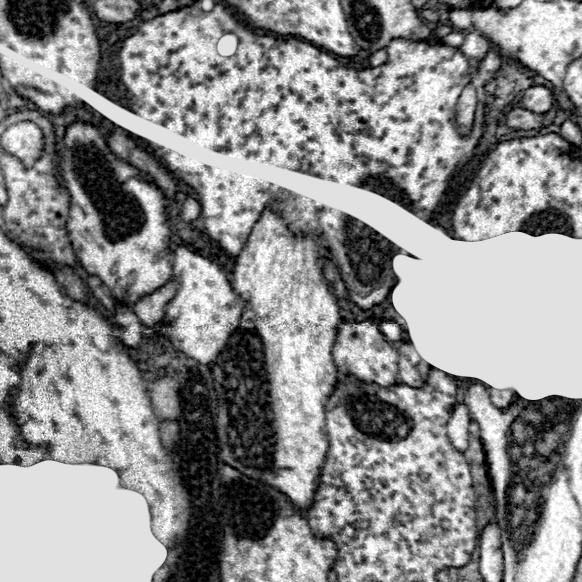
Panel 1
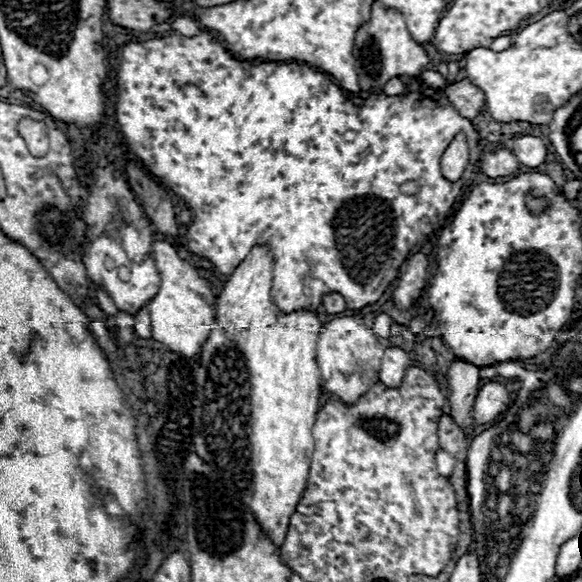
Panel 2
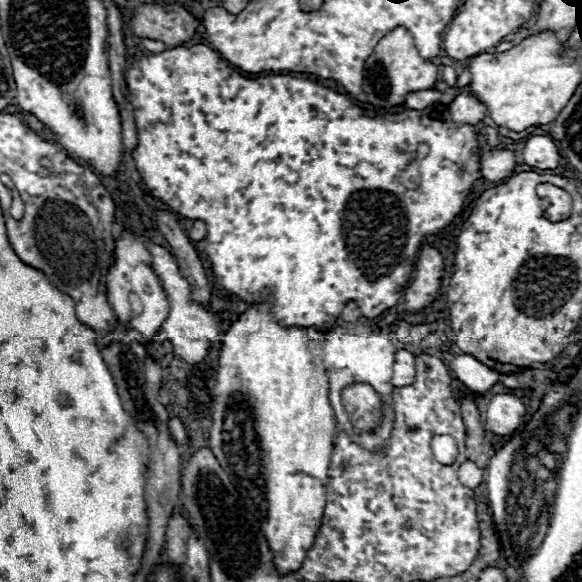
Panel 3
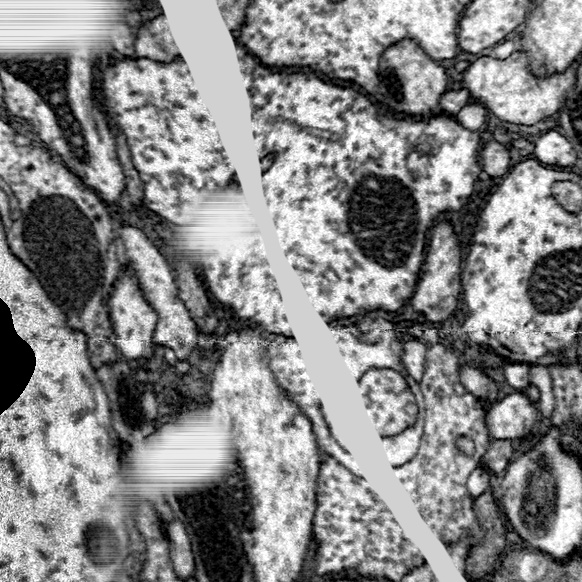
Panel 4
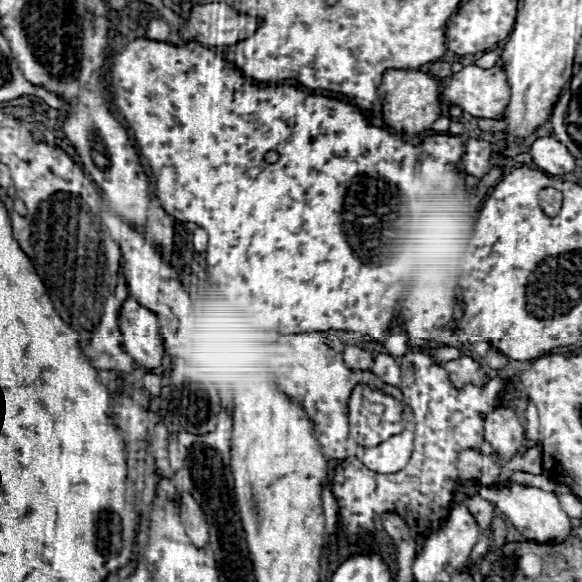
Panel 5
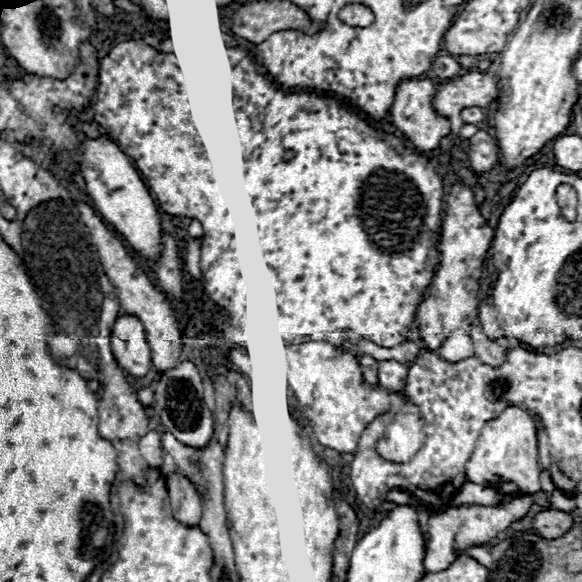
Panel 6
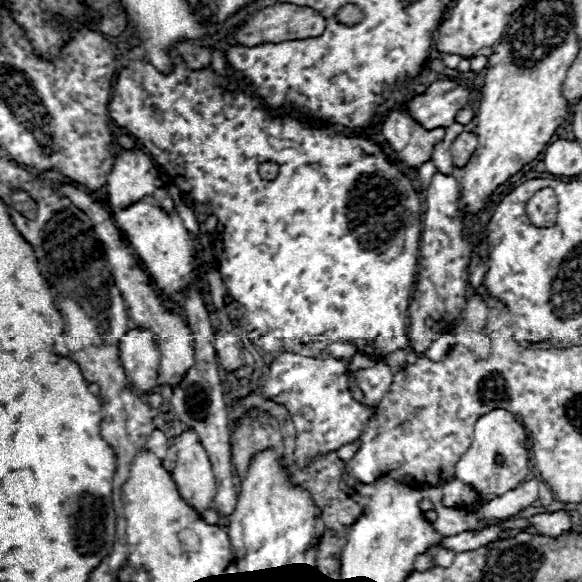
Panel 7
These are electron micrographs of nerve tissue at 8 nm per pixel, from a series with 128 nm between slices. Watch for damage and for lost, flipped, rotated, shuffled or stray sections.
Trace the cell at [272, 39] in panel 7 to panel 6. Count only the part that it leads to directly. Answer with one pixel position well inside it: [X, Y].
[256, 22]

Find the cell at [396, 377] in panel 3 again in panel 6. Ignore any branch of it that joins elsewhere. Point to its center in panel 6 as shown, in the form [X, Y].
[392, 376]

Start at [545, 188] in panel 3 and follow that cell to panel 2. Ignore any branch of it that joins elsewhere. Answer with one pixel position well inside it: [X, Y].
[537, 205]

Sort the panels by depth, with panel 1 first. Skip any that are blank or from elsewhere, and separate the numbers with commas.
1, 2, 3, 4, 5, 6, 7

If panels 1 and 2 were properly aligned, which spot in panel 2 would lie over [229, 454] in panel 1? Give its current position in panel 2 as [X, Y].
[206, 454]

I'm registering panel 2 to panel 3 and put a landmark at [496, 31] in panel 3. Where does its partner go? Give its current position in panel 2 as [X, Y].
[491, 28]

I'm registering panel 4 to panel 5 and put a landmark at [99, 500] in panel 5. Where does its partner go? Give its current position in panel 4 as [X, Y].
[84, 507]

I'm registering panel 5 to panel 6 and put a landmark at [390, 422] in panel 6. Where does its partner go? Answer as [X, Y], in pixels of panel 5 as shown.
[378, 425]

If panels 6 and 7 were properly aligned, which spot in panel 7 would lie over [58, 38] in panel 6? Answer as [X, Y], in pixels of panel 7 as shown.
[64, 37]

